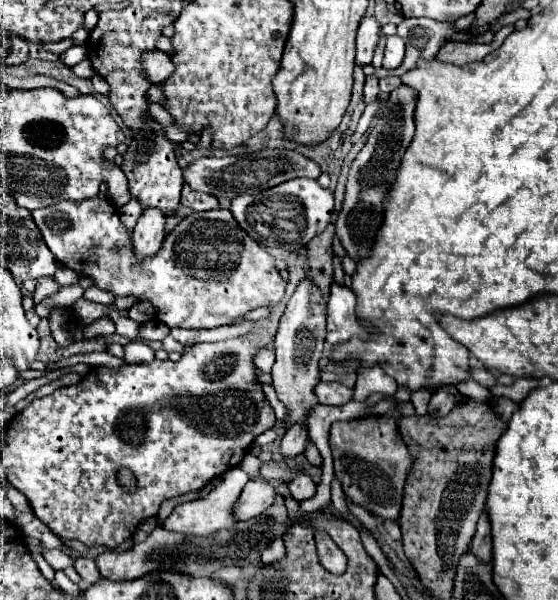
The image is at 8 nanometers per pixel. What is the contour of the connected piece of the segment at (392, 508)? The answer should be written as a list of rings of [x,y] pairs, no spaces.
[[[368,415],[352,421],[334,423],[330,429],[330,447],[334,457],[334,473],[342,483],[350,503],[368,509],[384,521],[398,521],[402,511],[404,481],[412,469],[412,459],[406,443],[398,435],[394,415]]]

